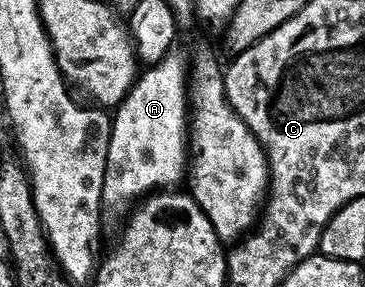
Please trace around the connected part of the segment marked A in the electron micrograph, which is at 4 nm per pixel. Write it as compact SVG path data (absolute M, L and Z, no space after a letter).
M170 51L157 64L148 66L116 106L111 120L102 206L106 210L121 209L154 191L176 186L173 184L187 173L186 58L184 61L176 51Z

